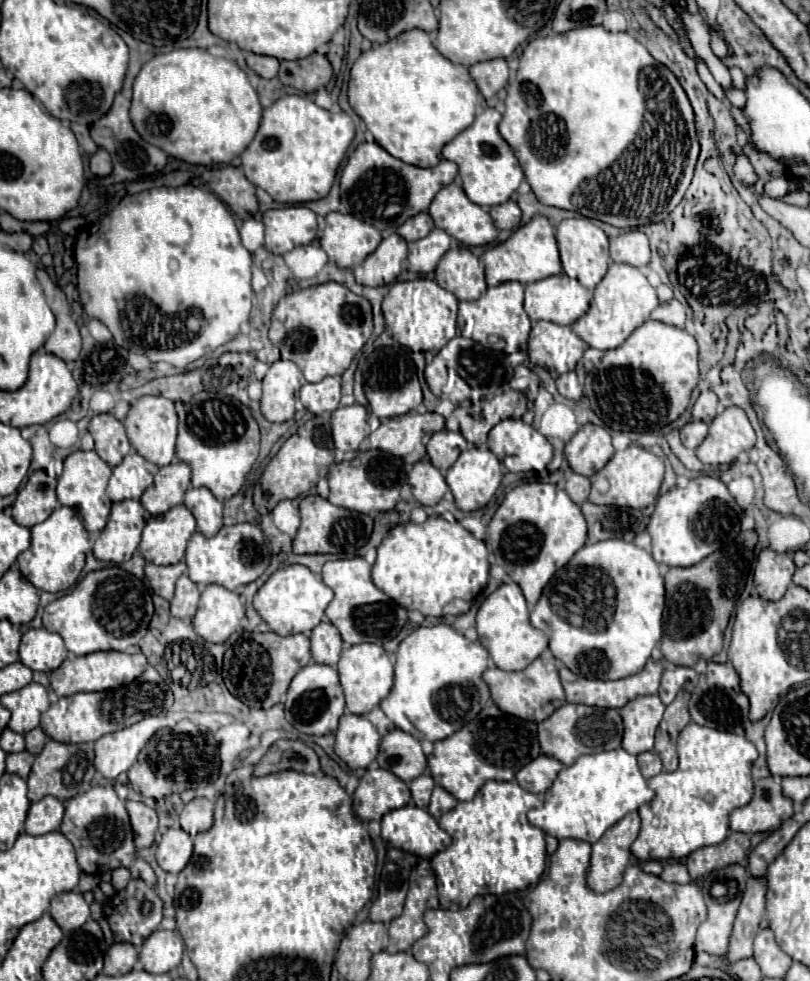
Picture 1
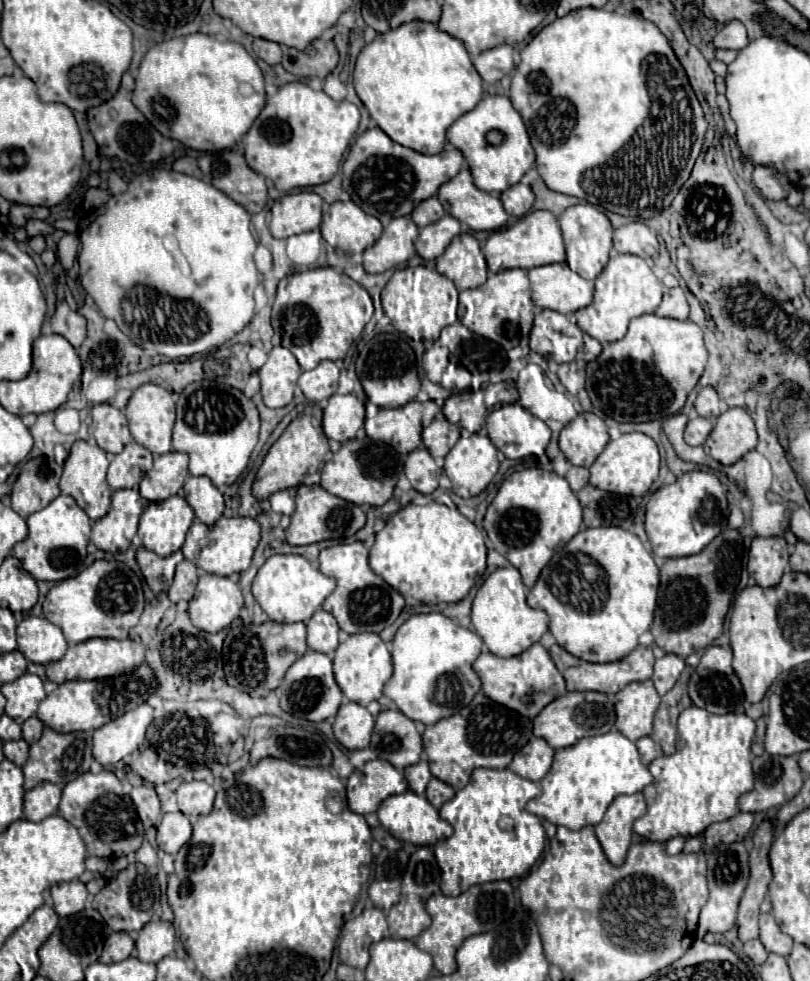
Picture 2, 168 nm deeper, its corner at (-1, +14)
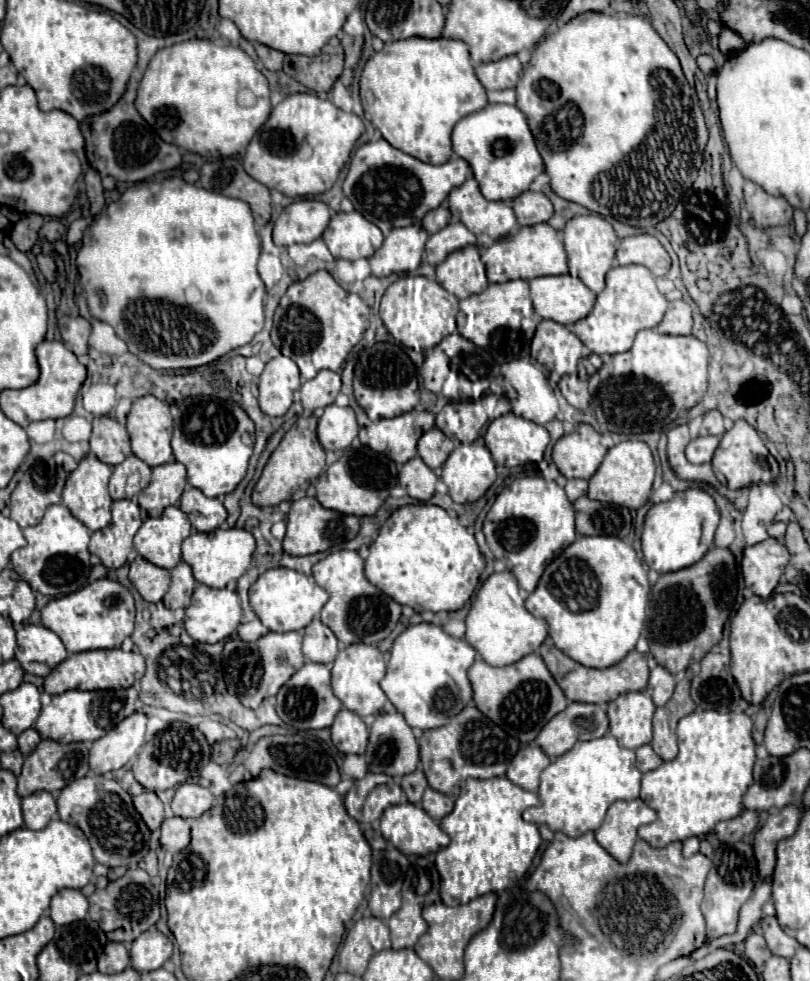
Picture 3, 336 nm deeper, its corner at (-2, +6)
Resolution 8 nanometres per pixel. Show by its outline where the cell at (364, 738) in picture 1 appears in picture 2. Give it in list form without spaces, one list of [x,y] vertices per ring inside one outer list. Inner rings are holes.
[[[345,702],[337,712],[333,732],[339,744],[343,744],[347,750],[363,750],[369,748],[373,726],[375,718],[365,706],[357,702]]]

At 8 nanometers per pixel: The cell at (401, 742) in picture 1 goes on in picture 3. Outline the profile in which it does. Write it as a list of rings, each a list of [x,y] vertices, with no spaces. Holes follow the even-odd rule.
[[[398,712],[376,716],[374,724],[370,726],[370,738],[368,738],[368,748],[364,752],[364,758],[370,772],[384,772],[392,778],[400,778],[416,770],[416,764],[420,760],[418,742],[412,734],[412,728],[406,724],[406,720]]]

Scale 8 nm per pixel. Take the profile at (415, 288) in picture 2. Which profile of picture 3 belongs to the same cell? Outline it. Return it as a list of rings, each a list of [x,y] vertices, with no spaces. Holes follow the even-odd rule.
[[[400,276],[384,292],[384,300],[379,305],[380,314],[378,313],[378,318],[380,318],[380,324],[374,328],[374,332],[370,336],[368,336],[368,330],[372,326],[372,316],[374,314],[368,306],[368,314],[370,314],[368,328],[362,334],[362,340],[354,347],[368,349],[378,342],[387,342],[404,344],[404,346],[420,350],[420,352],[430,350],[448,334],[446,322],[448,322],[450,314],[454,312],[456,304],[458,304],[458,298],[452,296],[450,292],[446,292],[438,282],[434,282],[430,278],[424,278],[424,276]]]

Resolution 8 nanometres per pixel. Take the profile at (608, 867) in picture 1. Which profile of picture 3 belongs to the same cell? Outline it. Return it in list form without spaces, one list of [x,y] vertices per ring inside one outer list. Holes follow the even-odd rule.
[[[616,800],[608,808],[604,824],[596,830],[596,840],[618,862],[626,864],[638,838],[638,826],[652,820],[656,820],[656,812],[648,804],[644,804],[644,800]]]

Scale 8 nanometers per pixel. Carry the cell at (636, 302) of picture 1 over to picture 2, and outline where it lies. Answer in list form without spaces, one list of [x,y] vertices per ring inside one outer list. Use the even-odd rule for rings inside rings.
[[[613,254],[595,280],[595,296],[587,308],[575,312],[575,320],[583,332],[599,342],[615,342],[627,334],[627,326],[641,314],[651,314],[659,306],[663,296],[663,284],[653,274],[649,264],[641,256]]]

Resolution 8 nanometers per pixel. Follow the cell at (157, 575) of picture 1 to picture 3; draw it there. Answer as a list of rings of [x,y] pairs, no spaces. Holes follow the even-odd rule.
[[[136,556],[130,564],[128,578],[146,602],[160,602],[170,586],[170,572],[150,564],[142,556]]]

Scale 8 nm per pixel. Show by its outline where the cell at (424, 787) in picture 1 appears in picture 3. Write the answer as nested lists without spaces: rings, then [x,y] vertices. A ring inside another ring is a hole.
[[[418,768],[416,772],[412,772],[412,774],[408,774],[408,776],[402,776],[402,778],[400,778],[400,786],[402,786],[408,802],[420,804],[422,794],[424,794],[424,790],[428,788],[428,782],[426,782],[424,772]]]

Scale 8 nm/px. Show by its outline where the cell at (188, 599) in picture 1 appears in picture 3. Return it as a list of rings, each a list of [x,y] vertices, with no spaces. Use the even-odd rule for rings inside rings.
[[[180,562],[176,568],[170,570],[170,590],[164,596],[164,606],[170,610],[186,608],[192,598],[192,590],[196,586],[196,580],[192,576],[192,568],[186,562]]]

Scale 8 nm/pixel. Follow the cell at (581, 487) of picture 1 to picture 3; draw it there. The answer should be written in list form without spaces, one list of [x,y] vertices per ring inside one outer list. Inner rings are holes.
[[[568,480],[564,490],[566,490],[568,500],[574,502],[574,500],[578,500],[580,496],[584,496],[588,492],[588,482],[586,480]]]

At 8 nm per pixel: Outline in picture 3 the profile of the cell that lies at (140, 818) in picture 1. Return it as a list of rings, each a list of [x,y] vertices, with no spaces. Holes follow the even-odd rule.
[[[142,792],[140,796],[134,796],[134,808],[140,812],[150,830],[158,830],[164,822],[164,804],[154,792]]]

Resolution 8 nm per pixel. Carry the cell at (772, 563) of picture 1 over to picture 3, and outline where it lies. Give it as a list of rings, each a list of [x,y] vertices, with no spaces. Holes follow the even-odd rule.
[[[766,538],[754,546],[746,546],[740,562],[746,588],[760,598],[768,598],[778,586],[788,558],[790,554],[786,546],[776,538]]]

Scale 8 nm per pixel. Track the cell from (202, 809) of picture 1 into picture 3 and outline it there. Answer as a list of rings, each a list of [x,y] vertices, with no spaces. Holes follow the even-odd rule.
[[[182,784],[172,798],[172,812],[180,818],[198,818],[212,808],[214,796],[200,784]]]

